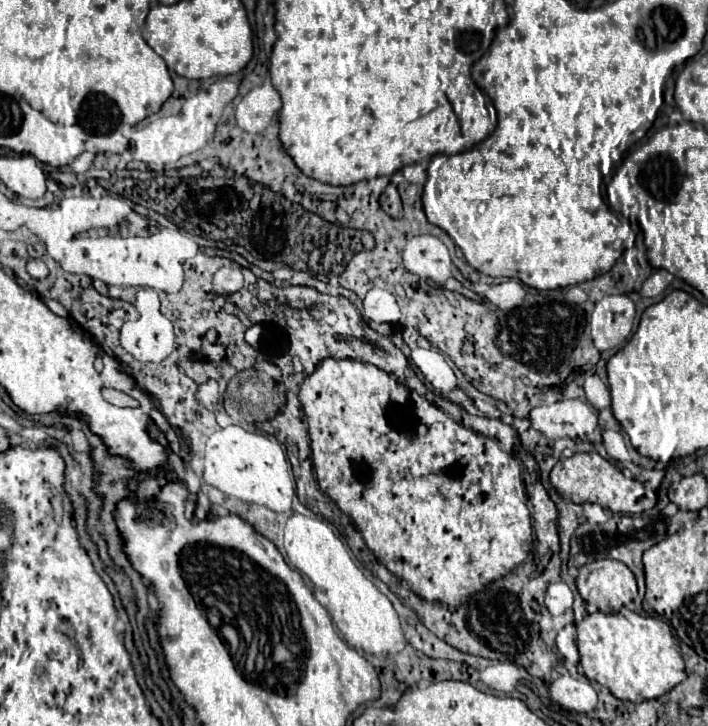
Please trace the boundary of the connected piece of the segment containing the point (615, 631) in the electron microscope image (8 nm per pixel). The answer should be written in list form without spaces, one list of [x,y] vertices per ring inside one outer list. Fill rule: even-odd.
[[[628,608],[616,614],[588,614],[578,628],[578,650],[584,674],[604,684],[618,700],[644,702],[670,692],[686,680],[684,660],[673,629],[662,617],[640,616]]]

